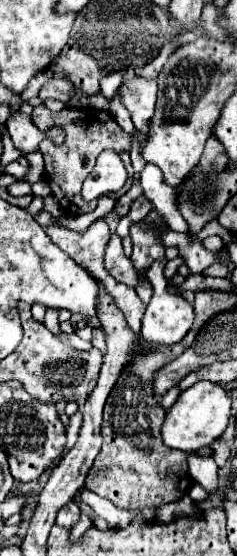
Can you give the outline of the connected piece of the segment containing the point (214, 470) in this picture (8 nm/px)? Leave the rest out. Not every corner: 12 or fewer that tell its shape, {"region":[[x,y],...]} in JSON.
{"region":[[188,454],[190,476],[208,492],[218,492],[212,456]]}

